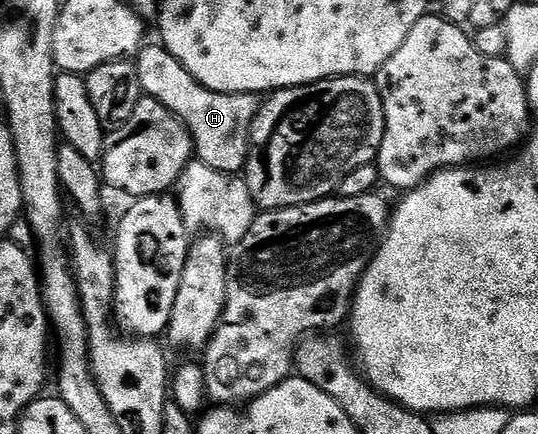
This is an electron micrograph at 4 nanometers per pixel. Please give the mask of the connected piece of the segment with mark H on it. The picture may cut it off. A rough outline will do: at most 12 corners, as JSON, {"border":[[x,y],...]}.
{"border":[[162,44],[134,63],[198,161],[238,175],[260,95],[205,88]]}

